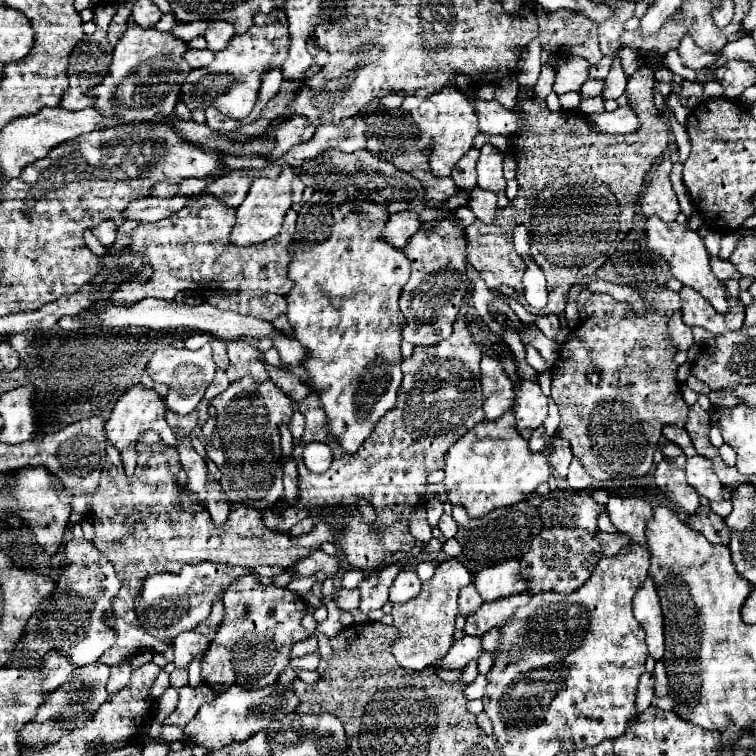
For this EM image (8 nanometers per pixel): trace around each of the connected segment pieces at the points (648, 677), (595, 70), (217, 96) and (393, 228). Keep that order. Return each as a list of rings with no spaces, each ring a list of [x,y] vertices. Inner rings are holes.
[[[645,673],[641,677],[641,683],[639,683],[639,695],[637,695],[637,707],[643,711],[651,705],[653,701],[653,685],[655,685],[655,679],[653,679],[653,673]]]
[[[605,55],[597,65],[593,65],[593,67],[589,69],[589,77],[591,77],[591,79],[605,79],[607,73],[609,73],[611,63],[613,63],[613,57],[611,57],[611,55],[609,55],[609,57]]]
[[[281,9],[269,15],[257,15],[255,19],[269,19],[271,22],[253,25],[247,35],[235,35],[223,51],[215,53],[215,59],[209,67],[191,69],[187,81],[181,87],[181,99],[189,109],[205,109],[207,105],[215,105],[221,113],[235,119],[243,119],[253,111],[263,73],[283,65],[290,45],[288,23]]]
[[[399,211],[389,217],[387,227],[383,229],[383,239],[393,247],[401,249],[403,245],[407,245],[409,237],[419,231],[419,227],[421,227],[421,221],[415,211]]]

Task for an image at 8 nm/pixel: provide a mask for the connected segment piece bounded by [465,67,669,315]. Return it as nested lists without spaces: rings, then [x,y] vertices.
[[[649,67],[637,69],[627,79],[627,99],[631,109],[635,109],[637,117],[641,119],[641,127],[635,133],[619,135],[619,137],[601,137],[593,131],[587,131],[587,121],[581,115],[573,115],[571,111],[551,113],[545,101],[527,99],[527,105],[521,107],[523,111],[523,125],[517,135],[509,139],[511,149],[515,149],[515,157],[519,163],[517,183],[519,191],[517,197],[511,201],[509,207],[501,209],[499,219],[495,225],[485,225],[483,221],[475,221],[465,229],[467,233],[467,261],[483,275],[487,287],[497,289],[501,285],[515,289],[523,295],[523,273],[525,263],[513,249],[513,229],[515,225],[523,223],[529,229],[531,237],[531,257],[539,263],[547,277],[549,289],[549,303],[541,315],[563,315],[569,299],[569,291],[573,285],[587,283],[595,275],[595,271],[611,257],[617,245],[625,239],[631,231],[633,217],[639,203],[639,193],[643,189],[643,181],[647,171],[653,167],[653,161],[663,155],[669,145],[669,127],[665,115],[653,105],[653,71]]]

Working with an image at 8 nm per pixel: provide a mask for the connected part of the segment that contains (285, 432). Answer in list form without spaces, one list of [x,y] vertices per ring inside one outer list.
[[[281,425],[279,431],[281,431],[281,451],[283,451],[283,457],[289,457],[291,451],[293,451],[291,431],[289,431],[289,427],[285,427],[285,425]]]

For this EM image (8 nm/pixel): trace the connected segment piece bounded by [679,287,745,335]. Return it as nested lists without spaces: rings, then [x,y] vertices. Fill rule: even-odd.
[[[683,287],[679,291],[681,297],[681,311],[683,311],[683,323],[693,327],[703,327],[711,331],[713,335],[721,335],[725,331],[739,331],[745,317],[745,305],[739,299],[729,297],[729,311],[717,313],[707,299],[703,299],[695,289]]]

